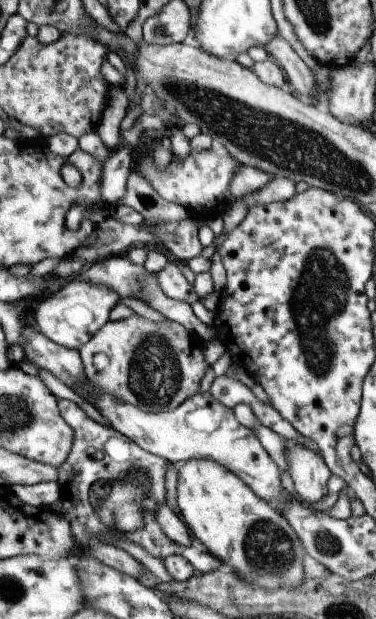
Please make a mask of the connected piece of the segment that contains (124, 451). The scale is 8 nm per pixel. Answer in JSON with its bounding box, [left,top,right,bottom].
[57,398,223,574]

